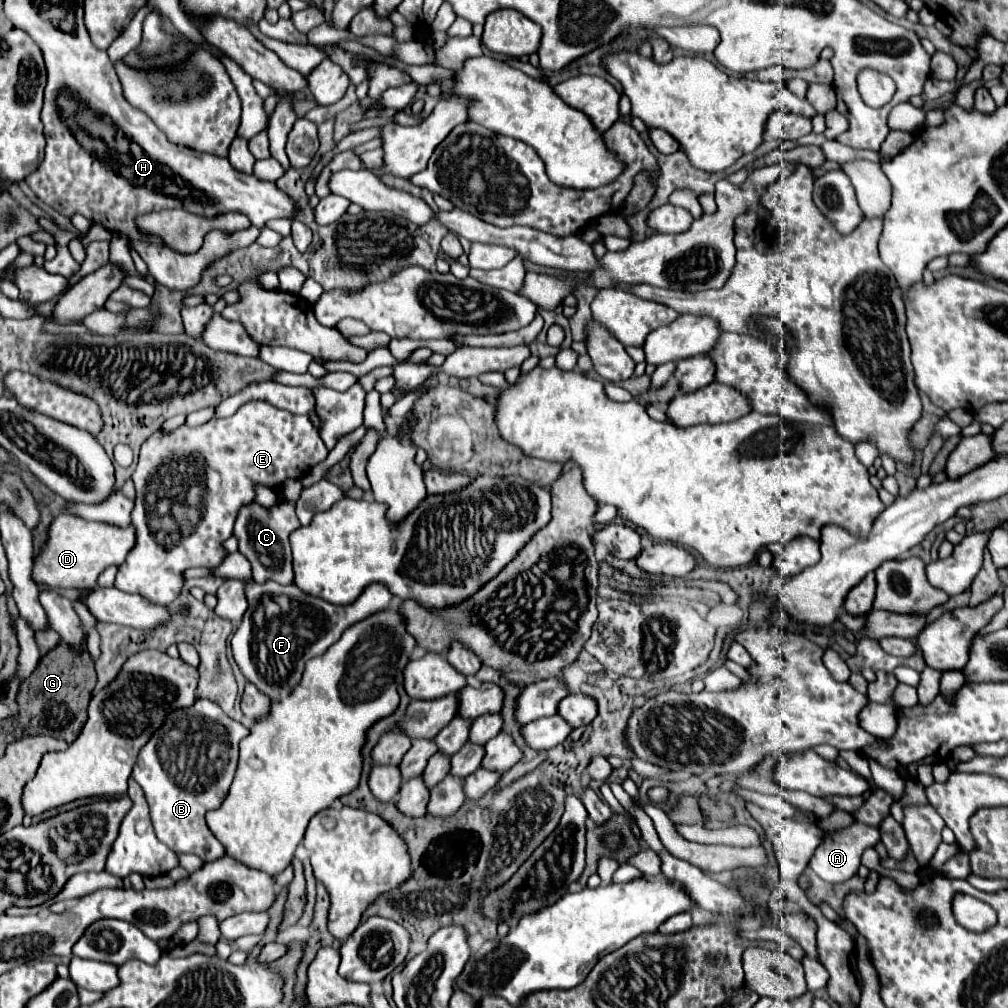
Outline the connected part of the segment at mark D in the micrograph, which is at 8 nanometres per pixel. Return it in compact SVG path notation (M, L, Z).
M60 514L54 518L50 532L48 532L48 542L42 548L42 554L34 560L34 574L36 582L40 586L48 588L94 588L98 576L108 568L108 566L118 566L124 562L126 554L134 548L136 544L136 530L134 526L114 526L114 524L104 524L104 522L90 522L80 516L68 516Z

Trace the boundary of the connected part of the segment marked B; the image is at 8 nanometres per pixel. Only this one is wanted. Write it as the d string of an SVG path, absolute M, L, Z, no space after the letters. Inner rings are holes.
M196 700L196 704L188 710L190 714L210 714L212 720L216 720L218 724L222 724L226 730L230 730L230 750L228 750L228 758L226 762L222 762L218 768L212 770L212 778L206 780L206 774L202 776L202 770L196 770L196 780L188 782L188 784L178 784L174 782L168 772L162 768L160 760L156 760L156 740L150 740L138 756L138 764L132 772L132 778L142 786L148 806L150 806L150 816L152 816L152 824L156 830L156 836L162 844L166 844L172 852L178 854L196 854L200 856L204 862L212 862L218 860L222 856L226 856L224 846L218 842L214 834L207 826L204 816L206 812L220 808L220 804L224 802L228 788L234 780L234 772L236 772L236 764L238 764L238 744L242 738L246 738L250 732L248 728L244 728L240 722L234 722L232 718L228 718L216 704L212 704L210 700Z

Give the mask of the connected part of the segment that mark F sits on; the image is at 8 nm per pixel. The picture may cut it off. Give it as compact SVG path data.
M234 552L220 564L220 568L212 568L214 576L246 580L246 598L248 610L242 618L242 624L232 636L232 652L242 670L242 674L260 688L270 700L282 700L288 692L300 682L304 672L304 662L312 654L322 654L330 644L334 644L340 634L350 626L370 616L378 610L388 608L392 594L384 584L370 584L354 604L336 606L318 596L308 596L298 586L282 586L272 580L266 584L254 584L252 568L248 560Z

